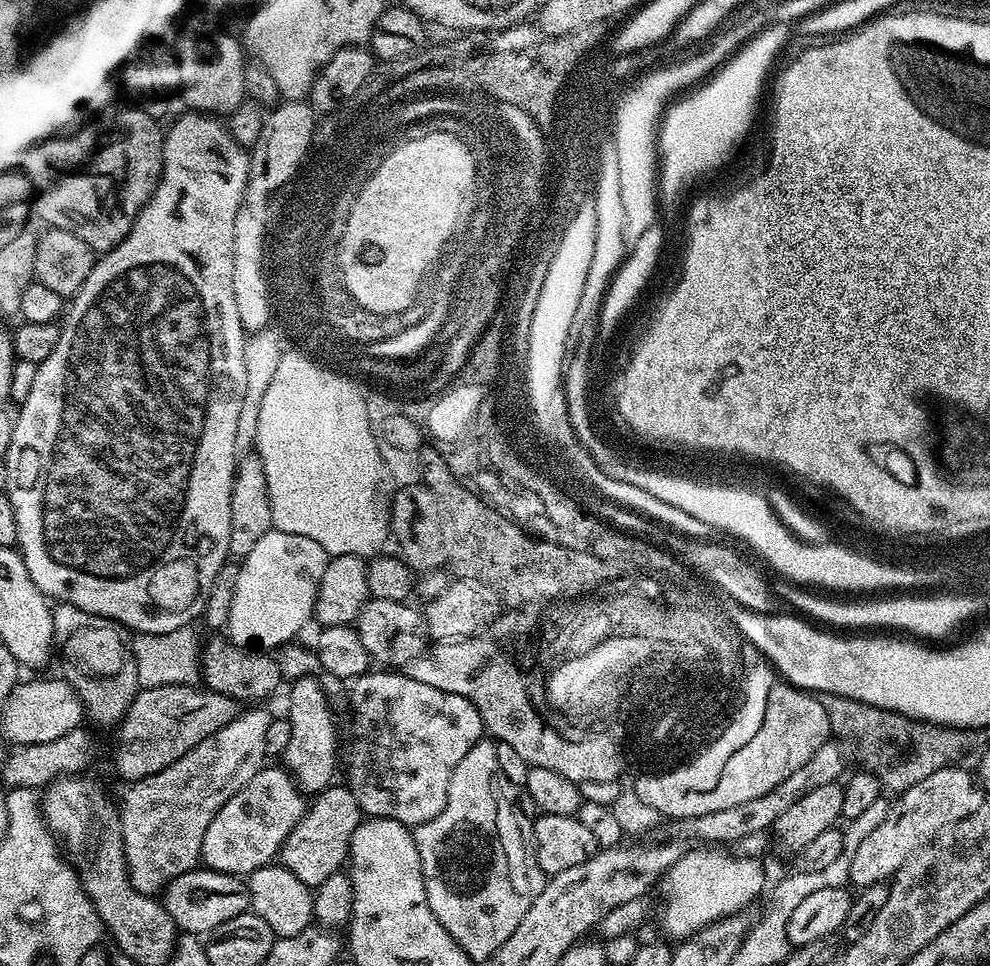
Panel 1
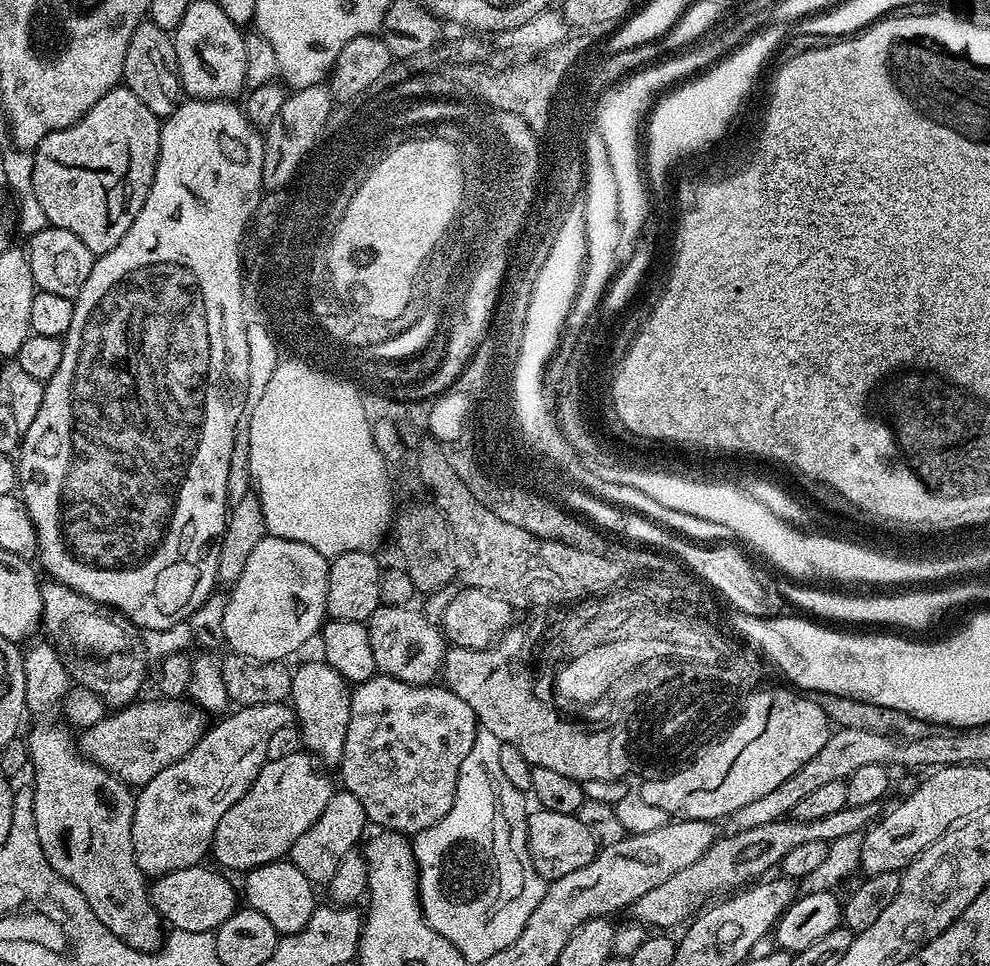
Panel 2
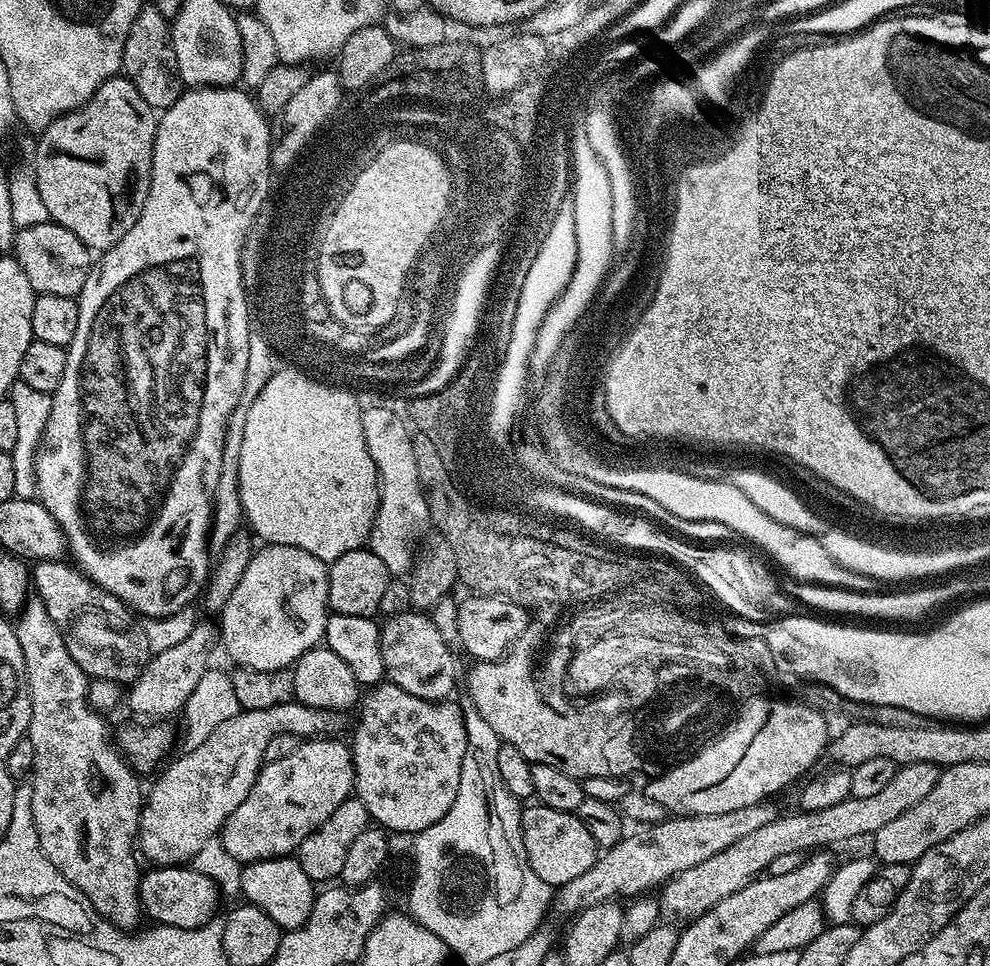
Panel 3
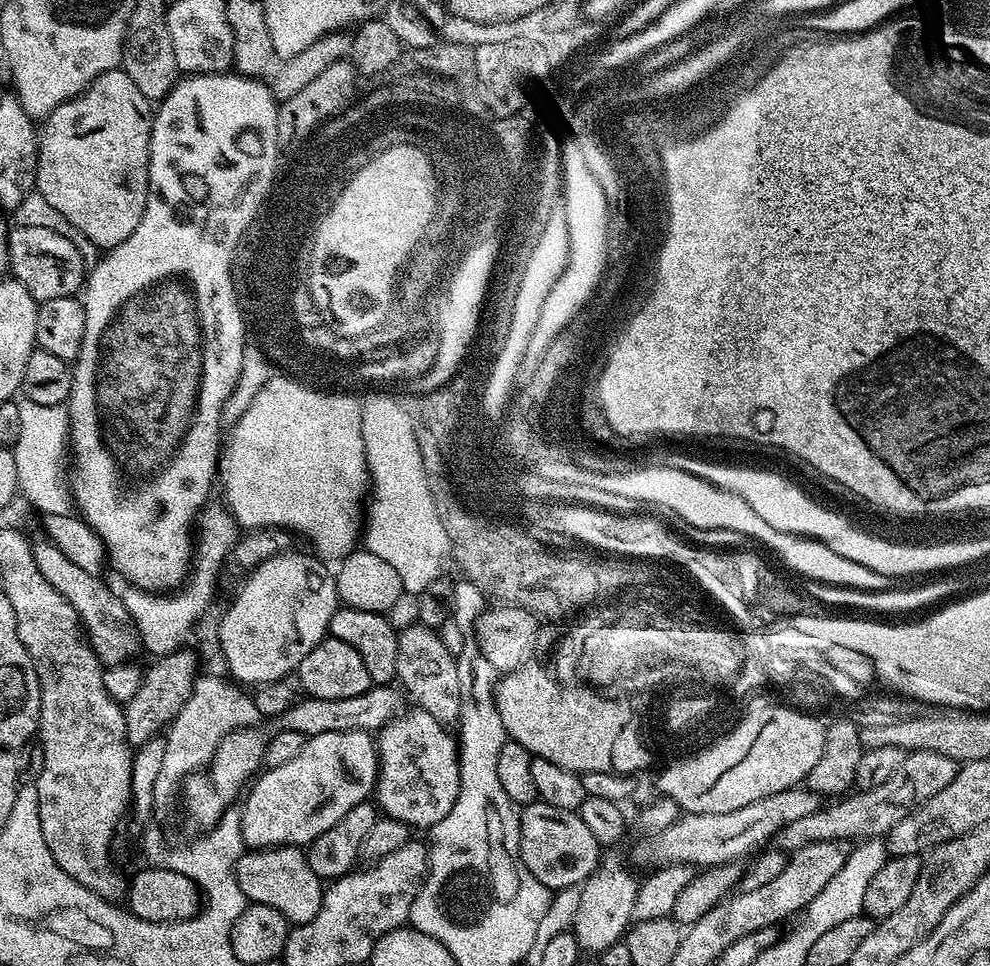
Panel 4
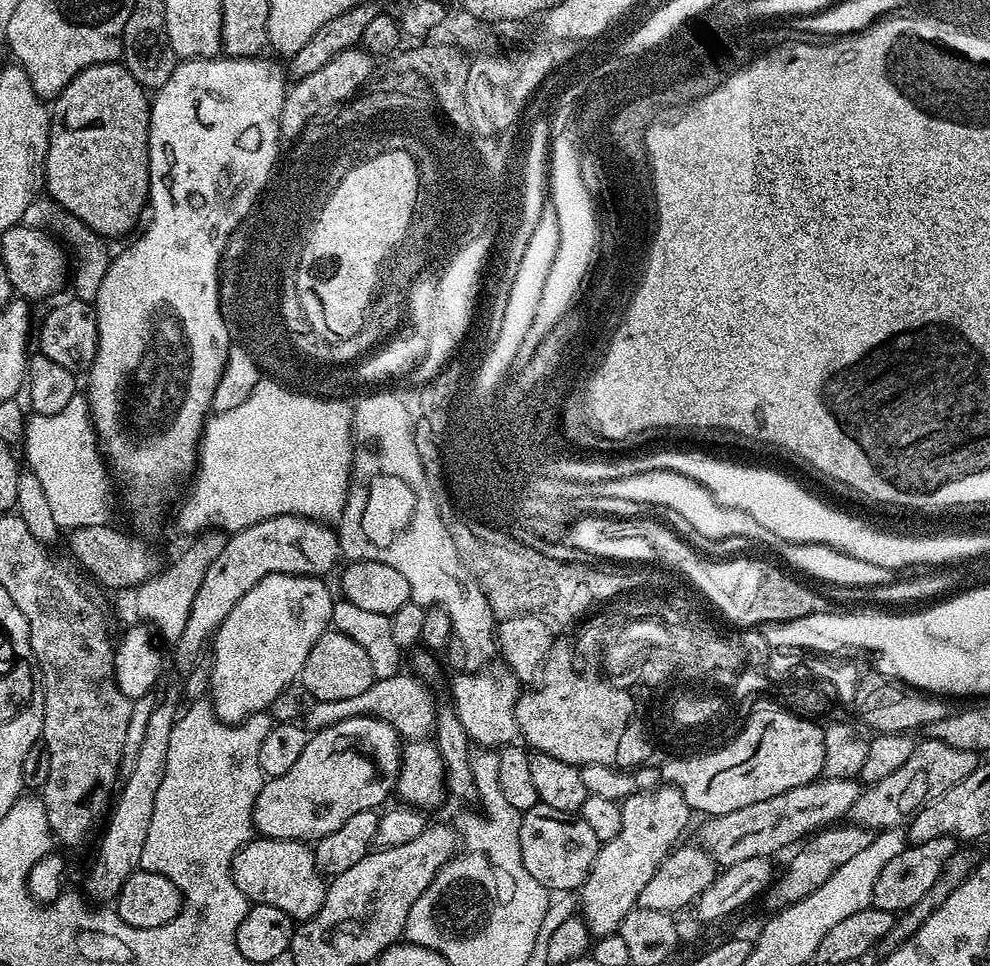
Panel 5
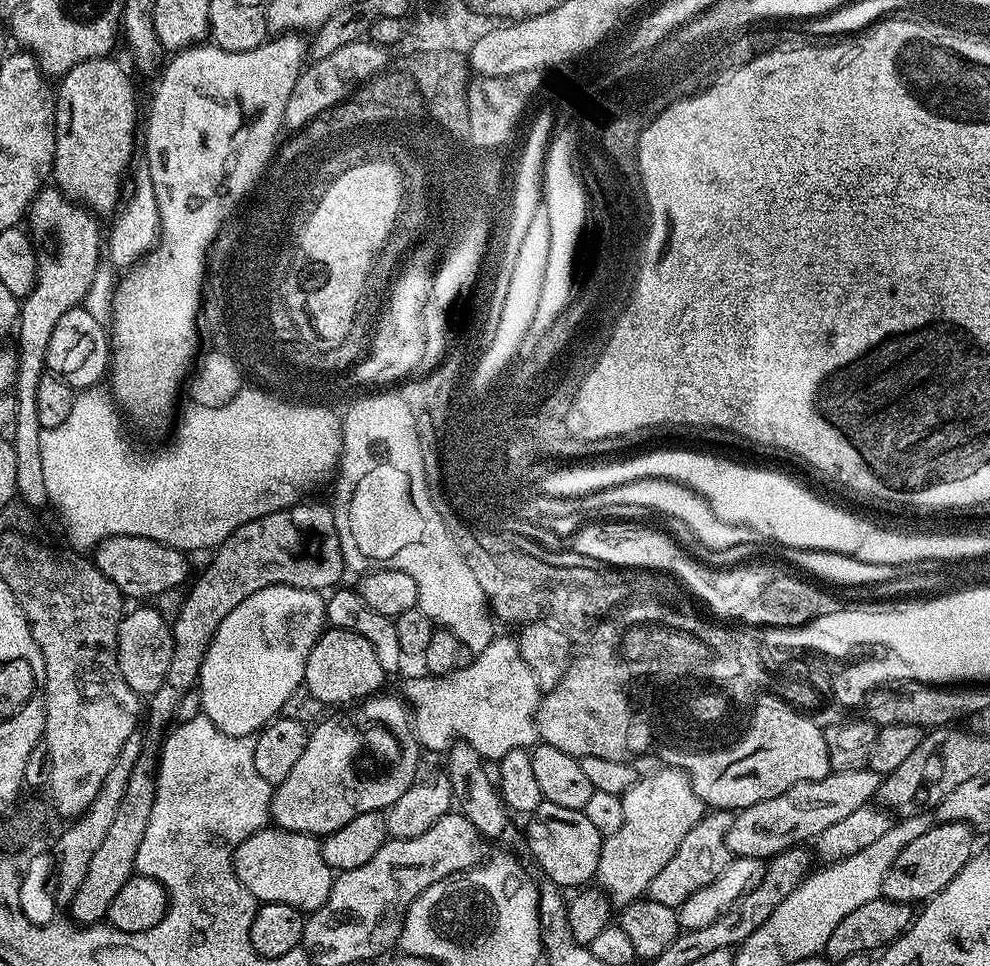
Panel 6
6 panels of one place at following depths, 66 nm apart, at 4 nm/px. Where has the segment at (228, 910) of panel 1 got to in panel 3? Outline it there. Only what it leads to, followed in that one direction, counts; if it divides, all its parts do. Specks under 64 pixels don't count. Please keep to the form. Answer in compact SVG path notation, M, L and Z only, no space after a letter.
M156 866L147 869L139 884L141 911L165 928L201 928L217 919L221 889L216 881L191 866Z

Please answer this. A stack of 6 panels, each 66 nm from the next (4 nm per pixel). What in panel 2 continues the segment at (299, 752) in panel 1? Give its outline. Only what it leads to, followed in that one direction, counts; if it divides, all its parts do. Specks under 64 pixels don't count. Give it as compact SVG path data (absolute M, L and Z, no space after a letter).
M322 658L295 665L290 695L294 720L300 729L301 745L321 765L330 763L336 766L340 763L342 746L346 742L346 726L350 722L351 701L352 688L348 681Z

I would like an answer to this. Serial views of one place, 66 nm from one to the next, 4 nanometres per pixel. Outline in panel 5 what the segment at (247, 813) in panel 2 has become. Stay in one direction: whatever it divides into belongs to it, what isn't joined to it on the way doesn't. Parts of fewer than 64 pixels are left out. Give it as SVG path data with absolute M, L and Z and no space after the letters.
M355 716L354 718L346 718L342 722L338 722L329 728L313 731L306 742L306 750L302 750L298 762L294 762L294 766L290 766L290 770L286 770L286 774L265 779L262 790L254 802L254 810L252 811L253 829L255 829L261 837L269 840L302 840L305 842L315 842L326 834L334 834L334 830L338 830L338 826L342 826L342 822L347 822L349 818L354 818L354 814L362 814L363 812L371 812L379 809L381 805L385 803L383 800L386 799L388 795L390 797L393 795L396 779L400 773L401 751L402 737L400 733L397 732L392 725L386 723L384 720L380 720L377 716Z

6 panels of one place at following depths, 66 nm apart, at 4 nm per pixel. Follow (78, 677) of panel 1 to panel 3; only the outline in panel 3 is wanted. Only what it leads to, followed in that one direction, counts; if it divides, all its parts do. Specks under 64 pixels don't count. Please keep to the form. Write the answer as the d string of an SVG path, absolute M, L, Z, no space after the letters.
M58 559L31 565L30 580L35 595L43 601L54 626L58 626L66 642L66 650L70 650L70 658L82 666L88 677L131 686L150 659L143 623L117 596L95 584L71 563L64 563L63 559Z

